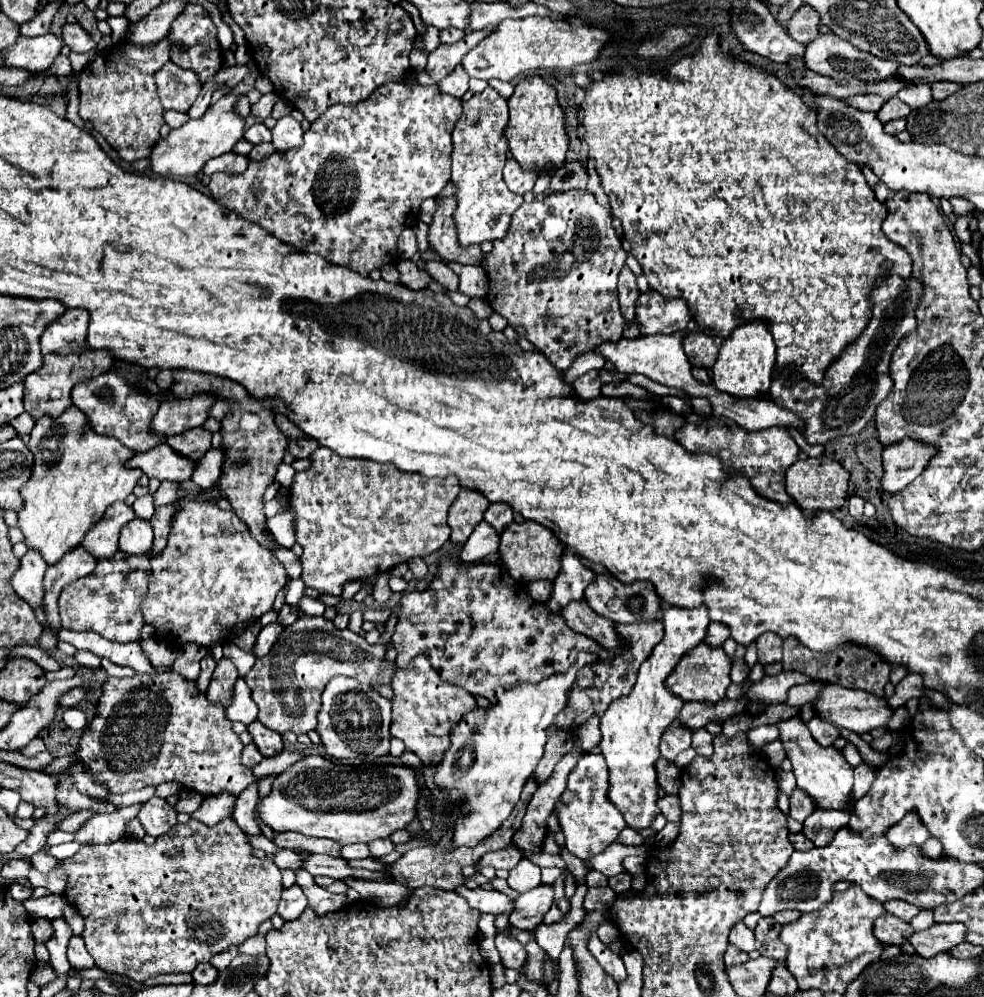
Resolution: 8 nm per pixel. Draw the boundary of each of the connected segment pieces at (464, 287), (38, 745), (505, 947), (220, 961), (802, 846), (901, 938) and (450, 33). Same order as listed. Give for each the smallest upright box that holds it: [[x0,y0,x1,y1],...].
[[441,261,489,299],[21,737,47,757],[495,915,525,969],[211,947,237,971],[789,833,813,851],[873,913,913,951],[439,27,465,43]]

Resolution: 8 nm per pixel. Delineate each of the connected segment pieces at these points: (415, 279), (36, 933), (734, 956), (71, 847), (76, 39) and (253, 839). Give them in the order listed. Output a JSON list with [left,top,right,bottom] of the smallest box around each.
[[397,261,433,289],[31,917,53,943],[725,947,749,967],[49,843,81,859],[61,23,97,53],[247,835,277,855]]

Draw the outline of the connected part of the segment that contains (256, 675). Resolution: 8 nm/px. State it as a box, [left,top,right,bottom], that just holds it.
[245,615,395,733]

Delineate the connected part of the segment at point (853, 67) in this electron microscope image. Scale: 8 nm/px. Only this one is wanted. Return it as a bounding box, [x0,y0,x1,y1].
[805,33,899,81]

